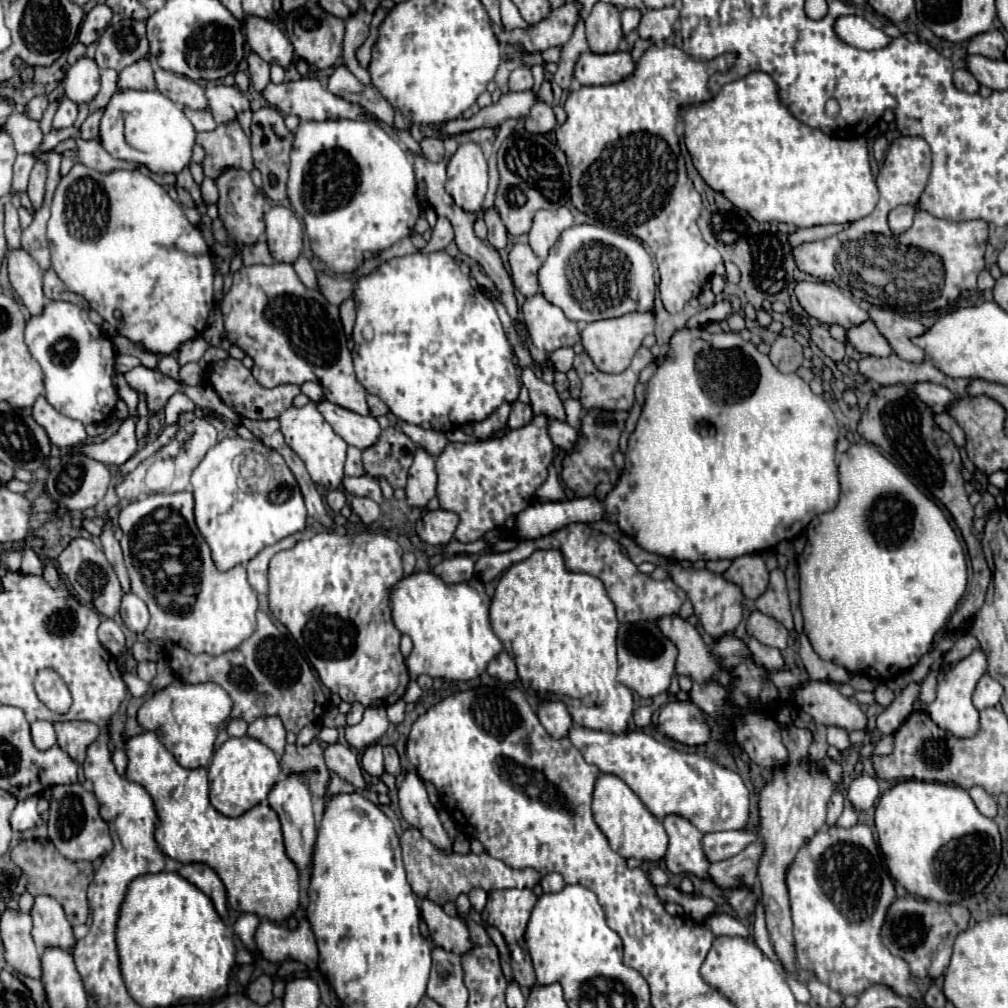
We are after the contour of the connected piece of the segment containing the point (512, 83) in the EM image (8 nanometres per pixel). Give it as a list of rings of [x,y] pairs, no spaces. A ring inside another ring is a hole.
[[[519,67],[509,77],[509,89],[511,91],[527,91],[533,87],[533,75],[529,67]]]

